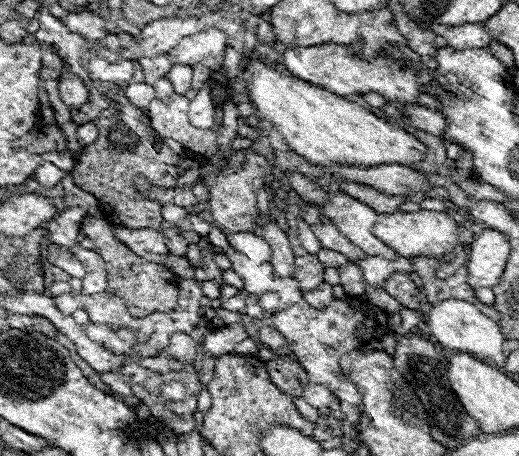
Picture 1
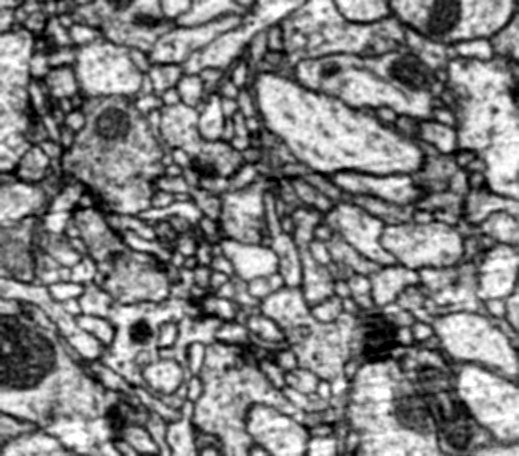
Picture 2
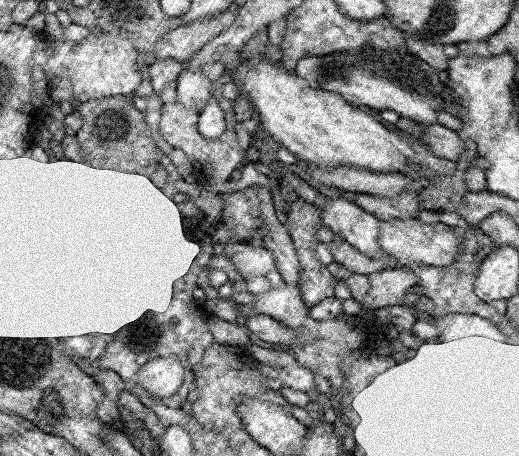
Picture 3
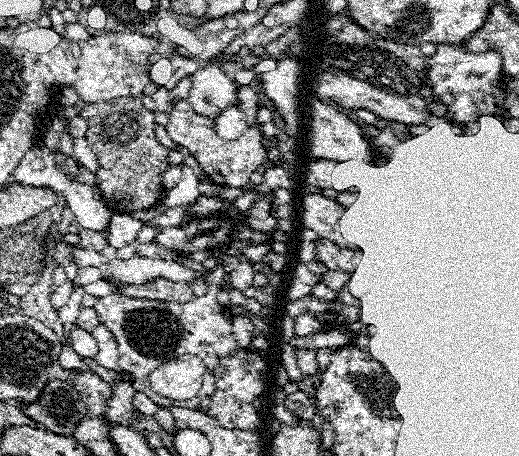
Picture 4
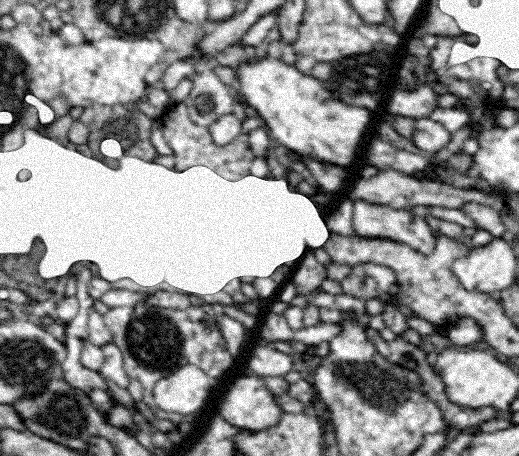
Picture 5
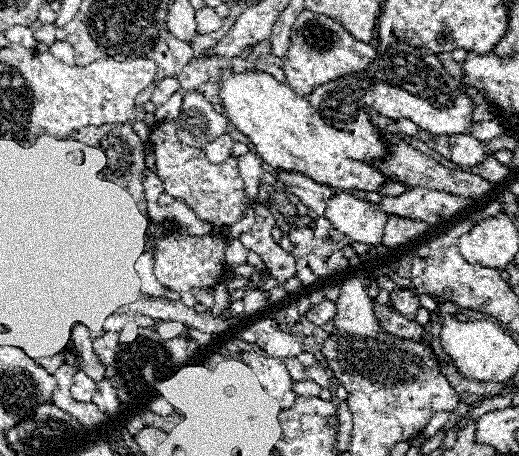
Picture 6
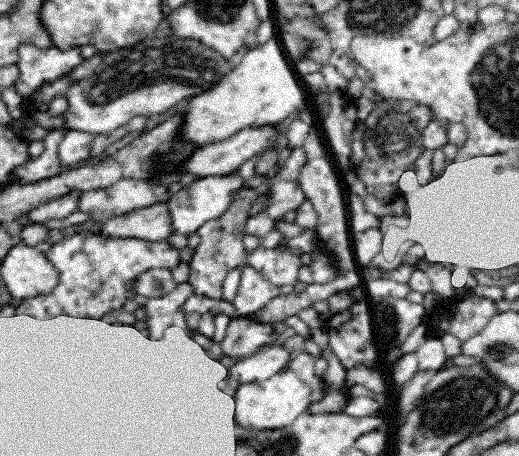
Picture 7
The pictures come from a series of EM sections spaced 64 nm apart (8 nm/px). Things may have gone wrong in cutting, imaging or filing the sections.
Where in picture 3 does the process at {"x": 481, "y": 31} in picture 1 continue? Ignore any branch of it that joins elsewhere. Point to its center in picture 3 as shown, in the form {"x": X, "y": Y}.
{"x": 481, "y": 49}

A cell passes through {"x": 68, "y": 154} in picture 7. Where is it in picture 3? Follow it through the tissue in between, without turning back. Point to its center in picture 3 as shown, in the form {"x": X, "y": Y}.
{"x": 446, "y": 143}

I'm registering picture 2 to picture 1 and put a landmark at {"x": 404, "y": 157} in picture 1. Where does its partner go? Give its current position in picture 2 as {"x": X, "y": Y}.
{"x": 414, "y": 169}

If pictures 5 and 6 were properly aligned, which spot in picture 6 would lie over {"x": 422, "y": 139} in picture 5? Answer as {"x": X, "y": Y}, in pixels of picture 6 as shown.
{"x": 456, "y": 153}

